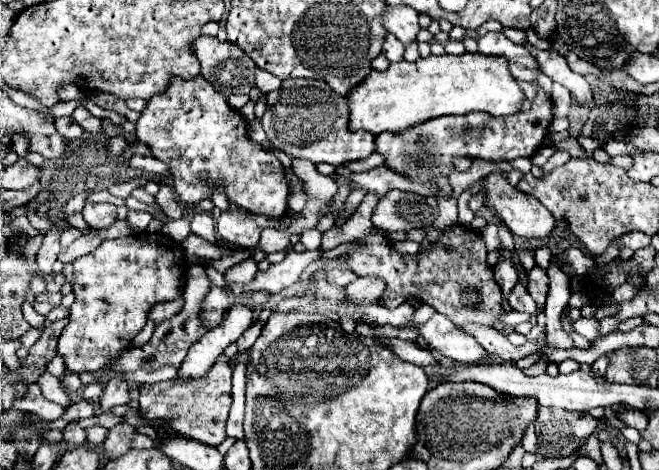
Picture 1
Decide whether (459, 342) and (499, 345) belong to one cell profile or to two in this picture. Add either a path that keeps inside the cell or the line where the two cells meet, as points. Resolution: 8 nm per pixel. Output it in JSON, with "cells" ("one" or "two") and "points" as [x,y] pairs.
{"cells":"two","points":[[457,325],[462,332],[473,336],[476,342],[483,346],[486,352],[490,354]]}

